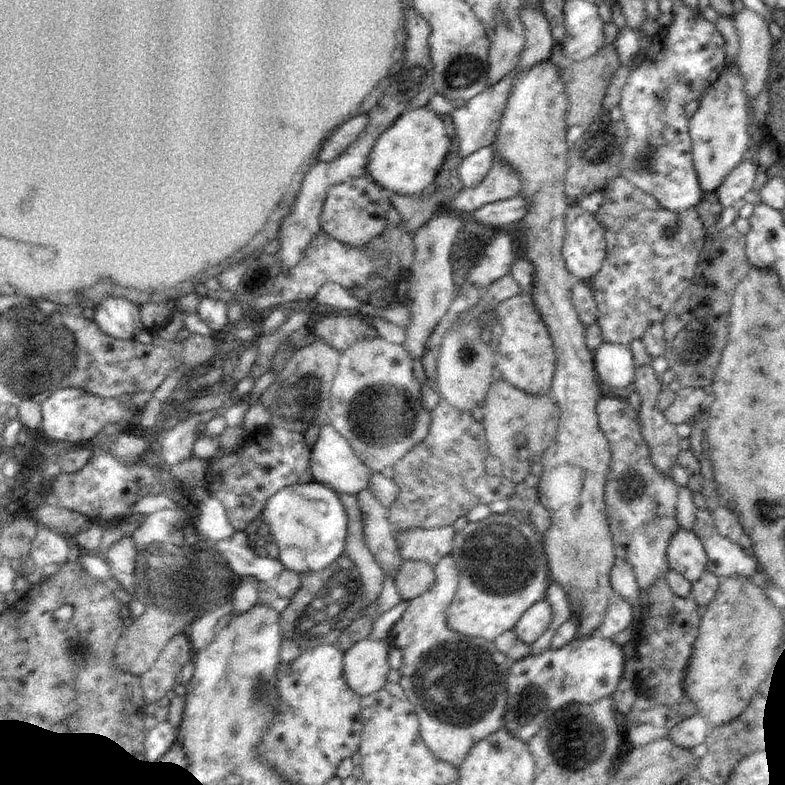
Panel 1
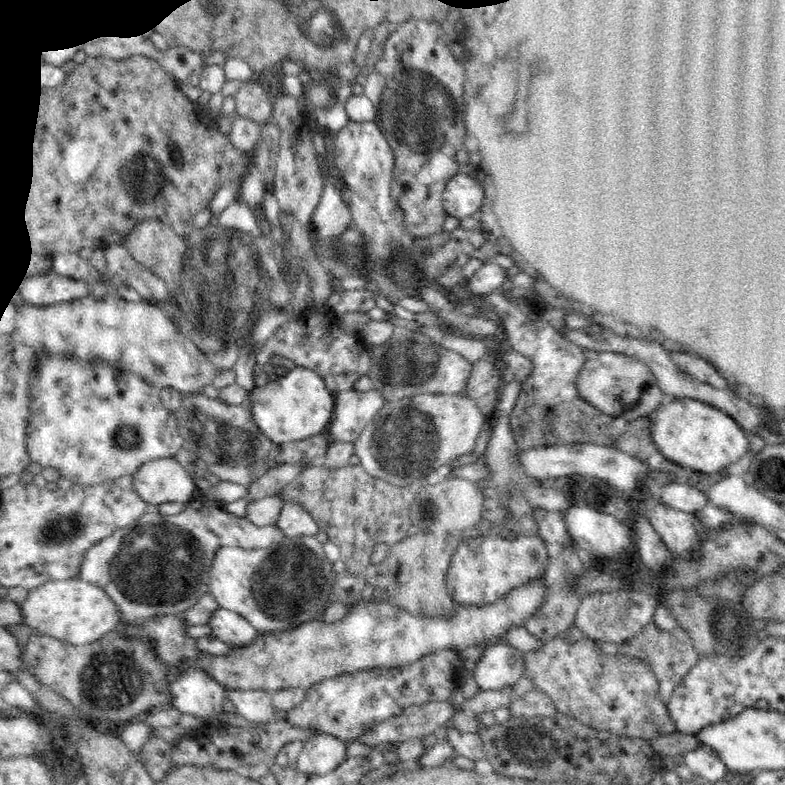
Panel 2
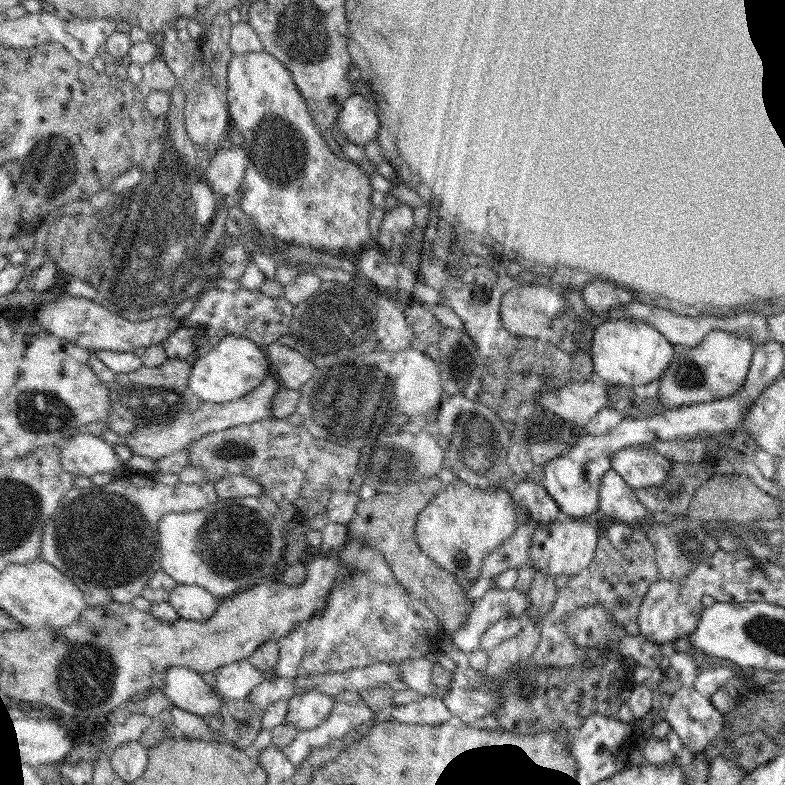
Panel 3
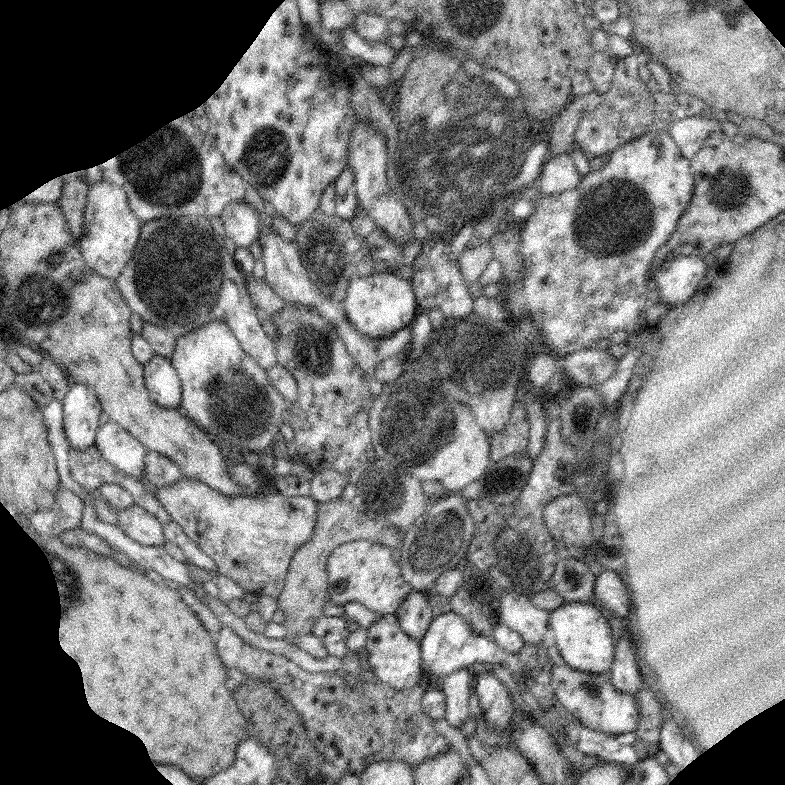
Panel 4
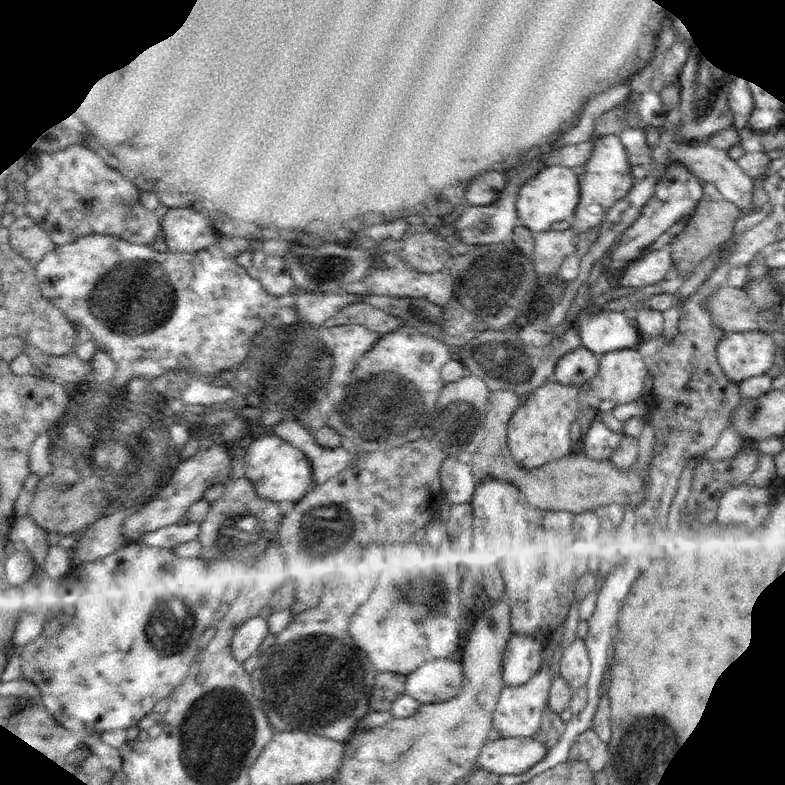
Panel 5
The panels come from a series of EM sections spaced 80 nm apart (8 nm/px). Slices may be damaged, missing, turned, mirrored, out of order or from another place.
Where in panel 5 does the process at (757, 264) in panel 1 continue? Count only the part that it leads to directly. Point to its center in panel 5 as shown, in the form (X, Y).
(768, 512)

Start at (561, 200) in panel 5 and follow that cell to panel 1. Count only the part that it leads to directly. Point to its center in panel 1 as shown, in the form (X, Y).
(406, 157)

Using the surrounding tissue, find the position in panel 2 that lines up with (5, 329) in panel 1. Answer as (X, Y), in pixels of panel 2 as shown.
(432, 84)

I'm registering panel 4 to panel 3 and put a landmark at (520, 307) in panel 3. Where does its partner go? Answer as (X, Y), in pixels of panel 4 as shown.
(572, 516)

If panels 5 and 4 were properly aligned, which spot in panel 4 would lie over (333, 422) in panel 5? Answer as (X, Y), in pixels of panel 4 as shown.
(409, 378)

